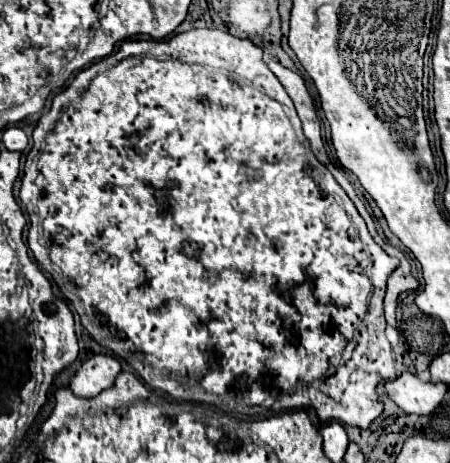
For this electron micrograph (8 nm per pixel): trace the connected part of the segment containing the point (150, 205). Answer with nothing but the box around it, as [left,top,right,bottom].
[21,28,399,428]

